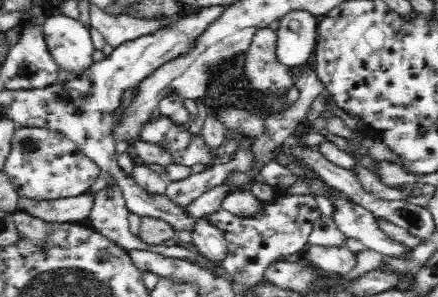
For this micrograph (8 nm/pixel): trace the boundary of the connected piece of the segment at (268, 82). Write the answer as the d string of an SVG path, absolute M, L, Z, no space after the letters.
M271 28L259 30L254 36L254 41L251 42L250 48L246 52L244 66L244 84L253 90L259 91L265 96L285 94L295 85L294 76L290 72L290 68L282 66L276 58L276 32Z

